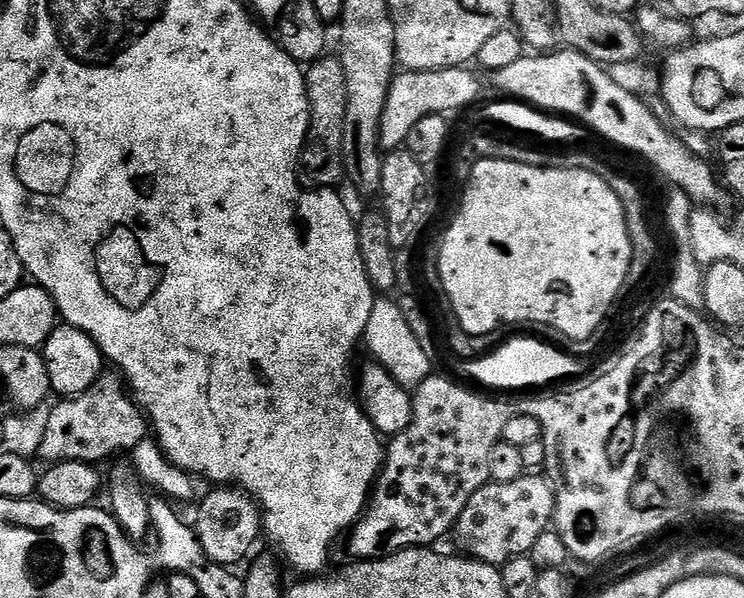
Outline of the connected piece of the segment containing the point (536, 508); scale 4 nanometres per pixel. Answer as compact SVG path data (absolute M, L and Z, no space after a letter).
M525 474L506 484L485 482L482 490L466 502L466 510L462 510L456 523L454 537L460 543L459 551L465 557L497 566L515 556L529 555L534 542L549 531L556 515L556 493L551 483L541 476Z

